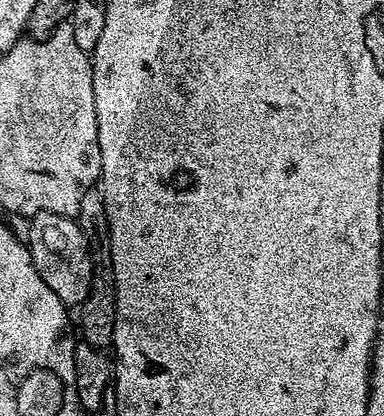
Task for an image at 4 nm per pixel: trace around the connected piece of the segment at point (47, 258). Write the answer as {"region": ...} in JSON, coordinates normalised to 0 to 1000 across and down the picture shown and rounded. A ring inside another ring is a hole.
{"region":[[[104,507],[96,517],[81,519],[70,536],[73,575],[68,565],[68,591],[78,618],[89,627],[89,647],[99,647],[109,675],[120,675],[120,685],[130,685],[130,695],[141,695],[143,709],[151,712],[151,724],[161,724],[169,738],[180,743],[206,740],[208,731],[224,724],[224,714],[234,704],[245,639],[234,589],[214,560],[206,534],[195,524],[172,517]]]}

